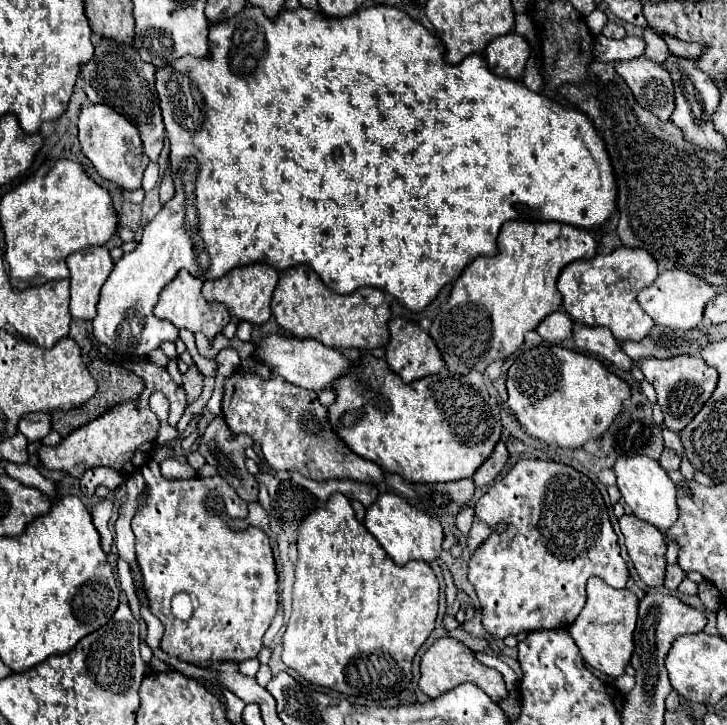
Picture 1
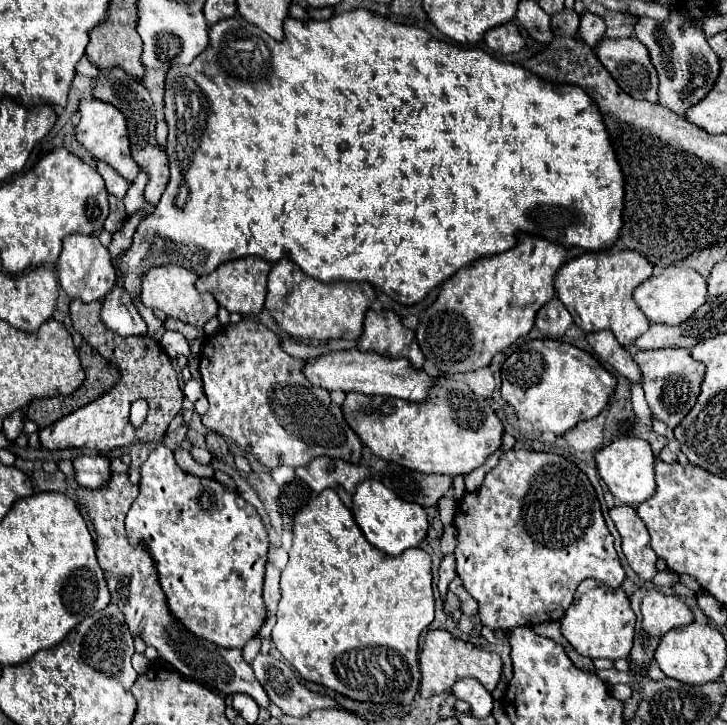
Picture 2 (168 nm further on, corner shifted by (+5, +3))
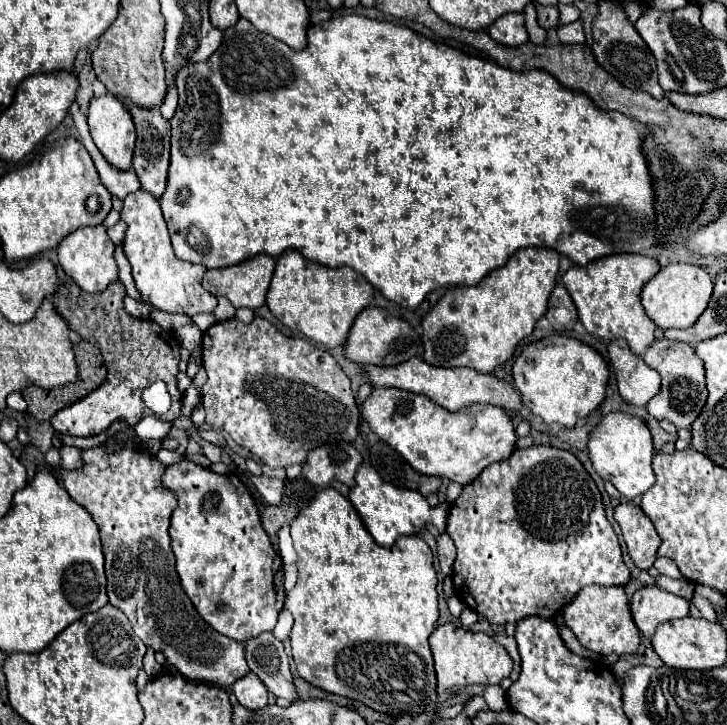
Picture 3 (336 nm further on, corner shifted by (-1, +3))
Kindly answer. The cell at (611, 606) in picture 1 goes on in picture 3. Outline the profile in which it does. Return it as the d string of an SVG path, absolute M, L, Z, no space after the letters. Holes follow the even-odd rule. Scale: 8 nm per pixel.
M600 585L582 587L574 597L574 601L566 605L564 623L574 631L574 635L586 649L600 655L608 655L608 653L628 655L628 653L636 653L640 645L640 631L632 621L624 587L600 587Z

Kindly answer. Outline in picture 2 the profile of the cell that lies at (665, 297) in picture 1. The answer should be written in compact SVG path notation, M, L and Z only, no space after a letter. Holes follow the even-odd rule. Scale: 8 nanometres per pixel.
M666 267L634 289L634 301L650 323L678 325L684 323L700 305L708 301L706 279L690 267Z

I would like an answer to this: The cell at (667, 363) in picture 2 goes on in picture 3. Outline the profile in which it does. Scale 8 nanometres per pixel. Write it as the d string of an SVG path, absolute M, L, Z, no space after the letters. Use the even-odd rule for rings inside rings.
M656 339L644 353L644 363L662 375L662 389L646 405L648 413L658 421L666 419L666 421L674 423L676 427L690 429L690 425L702 411L706 397L708 397L706 381L704 381L704 365L702 365L702 361L698 361L698 355L694 353L694 349L682 341Z

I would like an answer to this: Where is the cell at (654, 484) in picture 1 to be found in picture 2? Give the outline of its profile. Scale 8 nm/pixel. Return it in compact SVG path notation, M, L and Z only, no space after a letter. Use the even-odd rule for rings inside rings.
M618 437L608 447L596 451L596 467L600 477L606 481L610 493L614 499L618 499L624 505L640 505L648 501L656 493L656 481L654 481L654 455L650 451L650 445L636 437Z

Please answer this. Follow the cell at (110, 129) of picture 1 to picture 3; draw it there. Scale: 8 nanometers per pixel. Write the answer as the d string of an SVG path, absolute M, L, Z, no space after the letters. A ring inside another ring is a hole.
M106 93L106 95L94 97L90 101L88 127L90 127L90 135L96 143L96 147L106 157L106 161L110 161L110 165L114 165L116 169L122 169L122 171L130 169L134 141L136 141L136 129L134 129L134 123L132 123L132 117L130 117L126 105L116 95Z

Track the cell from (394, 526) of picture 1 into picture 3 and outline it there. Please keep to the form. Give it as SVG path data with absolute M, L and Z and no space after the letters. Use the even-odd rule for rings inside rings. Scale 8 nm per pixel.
M364 461L362 467L358 467L356 485L350 489L348 499L352 501L354 509L358 511L360 519L364 521L364 525L370 531L370 535L374 537L374 541L382 547L392 547L400 535L418 533L428 521L434 523L440 533L446 527L446 513L448 513L446 503L430 507L426 497L422 497L420 493L412 493L410 489L392 487L390 483L382 481L382 477L378 477L378 473L372 469L372 465L368 461Z

